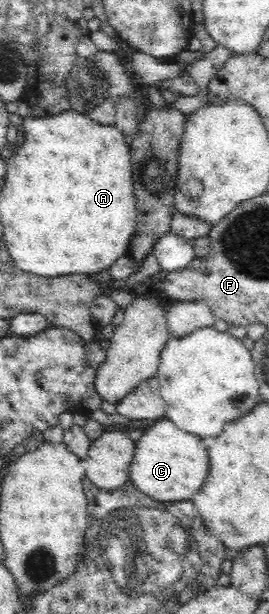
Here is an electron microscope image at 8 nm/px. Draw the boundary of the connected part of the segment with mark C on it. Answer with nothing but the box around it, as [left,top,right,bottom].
[128,417,208,503]

